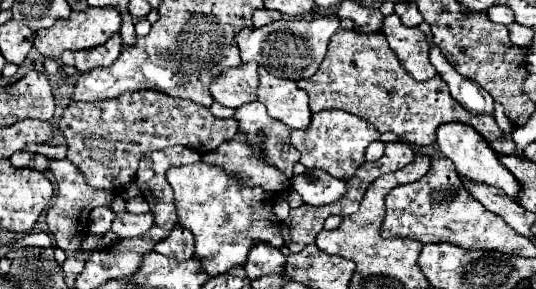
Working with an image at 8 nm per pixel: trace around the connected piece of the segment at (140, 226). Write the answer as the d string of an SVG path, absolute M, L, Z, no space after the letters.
M123 212L123 214L115 214L113 224L111 224L111 232L115 232L121 238L135 238L135 236L145 234L151 226L153 226L151 212L139 214L139 216Z

